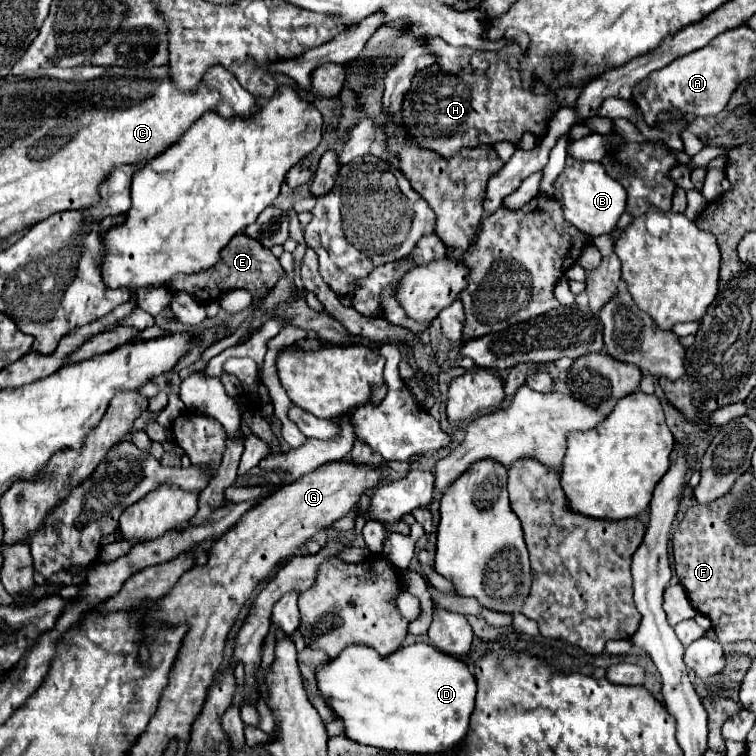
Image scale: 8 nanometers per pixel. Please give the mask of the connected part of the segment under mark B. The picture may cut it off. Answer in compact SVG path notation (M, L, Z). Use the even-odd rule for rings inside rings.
M567 156L565 170L557 176L557 182L553 182L555 198L559 200L565 220L577 226L581 232L595 236L607 234L615 228L619 216L625 212L625 190L623 186L611 178L601 162L581 162L571 156Z

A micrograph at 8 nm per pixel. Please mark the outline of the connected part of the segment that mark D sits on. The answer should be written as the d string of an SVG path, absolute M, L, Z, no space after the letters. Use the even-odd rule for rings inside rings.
M353 644L337 658L318 666L315 674L319 692L327 700L327 706L335 710L337 718L343 722L345 738L387 752L443 754L457 746L467 734L469 718L475 708L477 686L469 668L463 662L439 652L431 644L411 644L387 656L379 656L371 646Z

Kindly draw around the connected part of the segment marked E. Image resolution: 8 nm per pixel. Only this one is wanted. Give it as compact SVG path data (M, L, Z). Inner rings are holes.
M243 232L233 236L231 242L221 250L219 262L205 272L199 274L177 274L169 280L169 290L171 292L193 292L197 302L201 304L209 304L213 300L219 300L223 294L243 288L247 292L251 292L253 300L259 304L269 290L273 290L277 286L277 282L285 276L285 270L281 268L279 260L271 254L271 250L265 250L265 246L261 246L261 242L255 242L253 238L245 236Z

